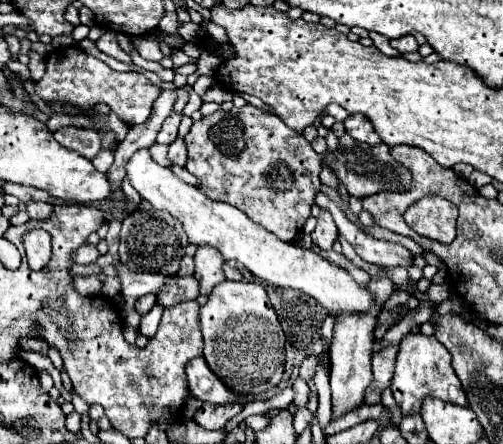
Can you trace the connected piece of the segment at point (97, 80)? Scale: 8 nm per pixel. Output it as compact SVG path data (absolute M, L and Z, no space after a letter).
M69 46L51 52L51 56L47 58L47 72L35 84L35 92L45 102L49 102L49 98L65 98L65 102L73 102L73 106L85 108L89 108L89 104L99 102L109 104L109 108L127 126L135 126L143 124L149 118L153 102L157 100L161 90L143 72L117 72L95 56L85 54L81 48Z

